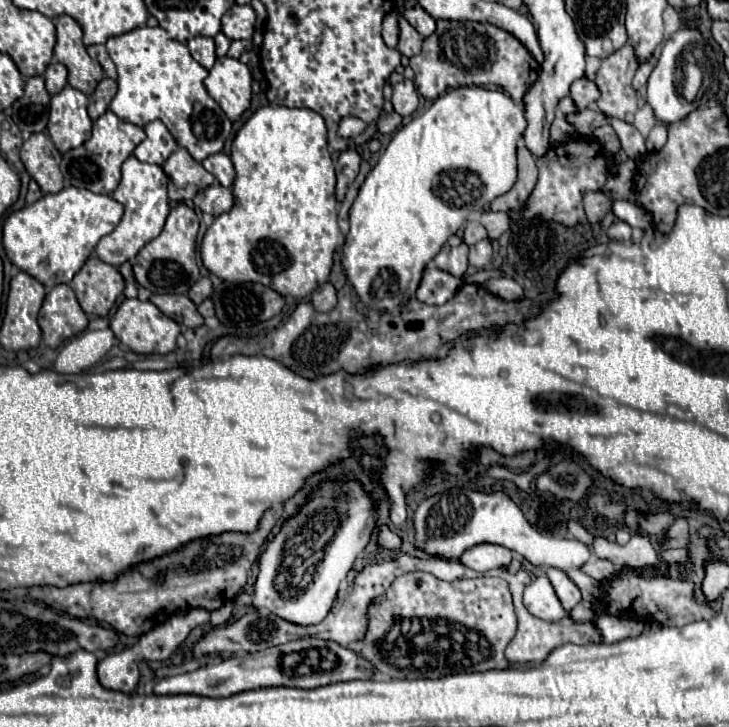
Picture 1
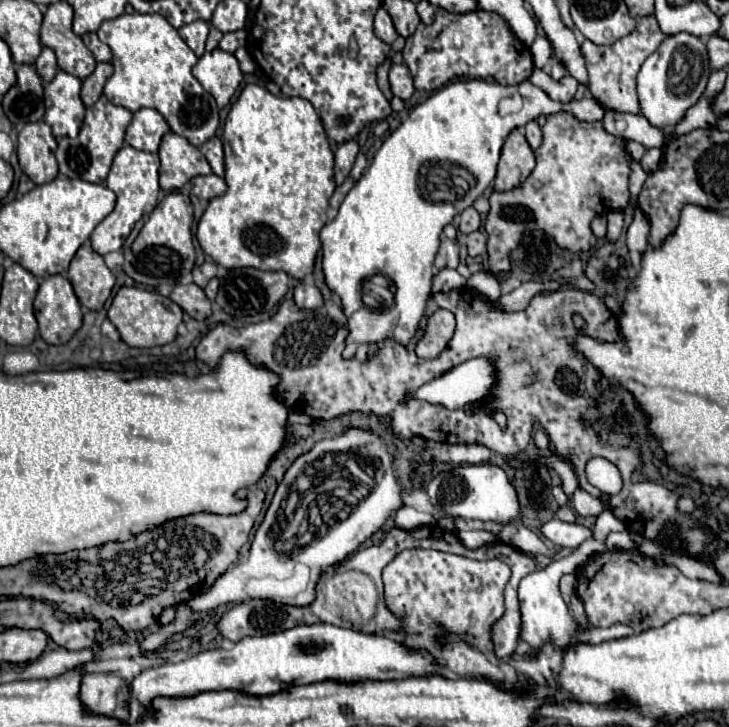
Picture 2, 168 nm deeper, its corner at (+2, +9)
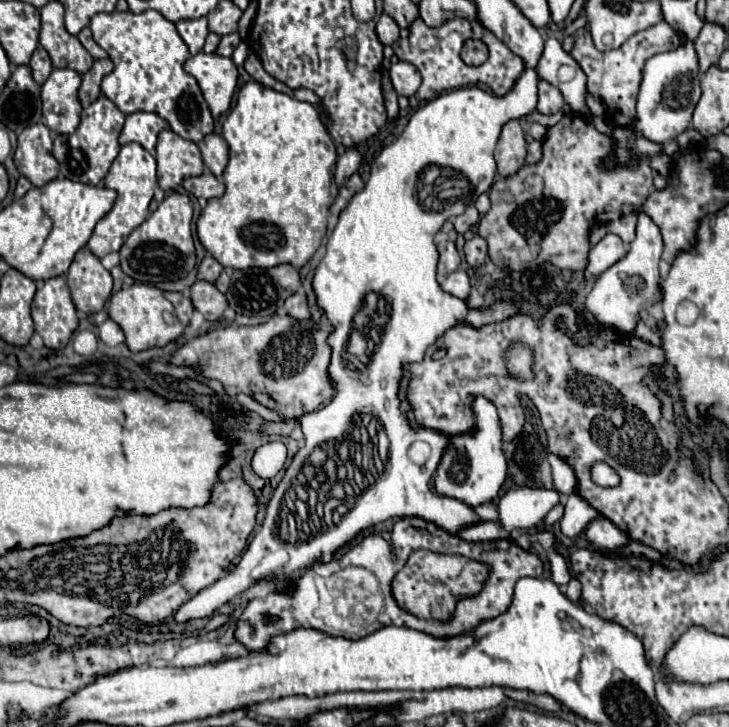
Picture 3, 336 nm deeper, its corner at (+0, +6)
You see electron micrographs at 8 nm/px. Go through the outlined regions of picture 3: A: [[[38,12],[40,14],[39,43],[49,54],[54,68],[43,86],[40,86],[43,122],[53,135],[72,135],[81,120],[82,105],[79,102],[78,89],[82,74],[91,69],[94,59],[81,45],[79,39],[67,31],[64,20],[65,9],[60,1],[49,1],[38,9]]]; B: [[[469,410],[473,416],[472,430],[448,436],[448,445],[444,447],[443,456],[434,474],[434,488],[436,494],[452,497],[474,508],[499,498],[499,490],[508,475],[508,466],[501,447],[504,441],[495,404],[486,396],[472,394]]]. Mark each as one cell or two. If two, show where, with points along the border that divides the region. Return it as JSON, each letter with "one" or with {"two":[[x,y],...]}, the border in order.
{"A":{"two":[[54,68],[72,68],[81,74]]},"B":"one"}

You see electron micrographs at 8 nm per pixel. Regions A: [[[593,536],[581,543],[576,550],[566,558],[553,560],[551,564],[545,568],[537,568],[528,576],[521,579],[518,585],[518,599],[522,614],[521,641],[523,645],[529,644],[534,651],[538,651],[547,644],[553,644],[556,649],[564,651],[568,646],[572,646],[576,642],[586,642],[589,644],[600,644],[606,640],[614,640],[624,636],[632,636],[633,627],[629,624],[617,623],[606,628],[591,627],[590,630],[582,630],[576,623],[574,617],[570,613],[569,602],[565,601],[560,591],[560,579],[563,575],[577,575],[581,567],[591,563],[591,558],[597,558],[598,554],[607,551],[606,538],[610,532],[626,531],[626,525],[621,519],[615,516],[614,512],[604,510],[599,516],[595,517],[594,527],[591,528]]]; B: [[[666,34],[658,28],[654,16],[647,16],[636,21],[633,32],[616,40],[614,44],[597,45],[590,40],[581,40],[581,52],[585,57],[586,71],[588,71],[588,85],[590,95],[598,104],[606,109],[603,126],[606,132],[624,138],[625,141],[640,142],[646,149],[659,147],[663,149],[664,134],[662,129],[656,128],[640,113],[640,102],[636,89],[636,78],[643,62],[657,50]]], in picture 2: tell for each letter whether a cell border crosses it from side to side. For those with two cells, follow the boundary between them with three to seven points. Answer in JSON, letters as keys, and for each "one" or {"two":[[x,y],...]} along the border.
{"A":"one","B":{"two":[[606,110],[623,112],[639,113]]}}

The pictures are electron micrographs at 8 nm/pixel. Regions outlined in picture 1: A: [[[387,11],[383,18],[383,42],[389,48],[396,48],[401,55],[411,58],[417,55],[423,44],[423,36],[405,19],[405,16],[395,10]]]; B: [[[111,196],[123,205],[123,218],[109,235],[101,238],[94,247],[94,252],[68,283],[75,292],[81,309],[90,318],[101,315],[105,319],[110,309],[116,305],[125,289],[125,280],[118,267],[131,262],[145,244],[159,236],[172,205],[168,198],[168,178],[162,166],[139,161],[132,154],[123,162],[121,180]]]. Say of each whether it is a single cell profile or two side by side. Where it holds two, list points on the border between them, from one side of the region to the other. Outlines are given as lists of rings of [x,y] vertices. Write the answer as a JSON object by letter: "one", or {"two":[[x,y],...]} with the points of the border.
{"A":{"two":[[399,13],[397,15],[398,37],[396,48]]},"B":{"two":[[95,251],[104,262],[113,264],[117,268]]}}

